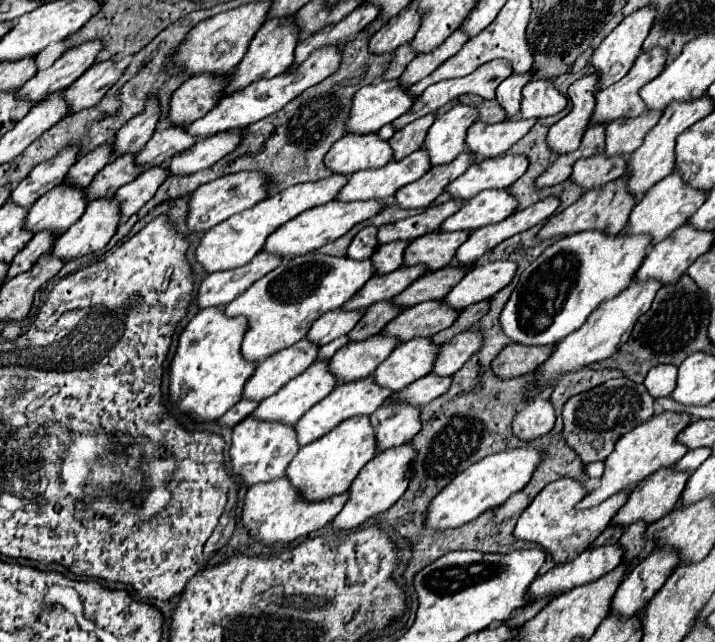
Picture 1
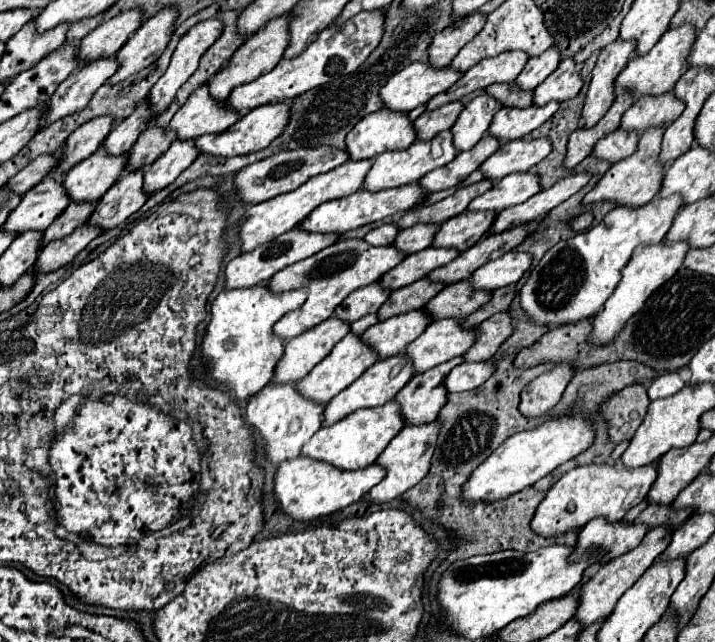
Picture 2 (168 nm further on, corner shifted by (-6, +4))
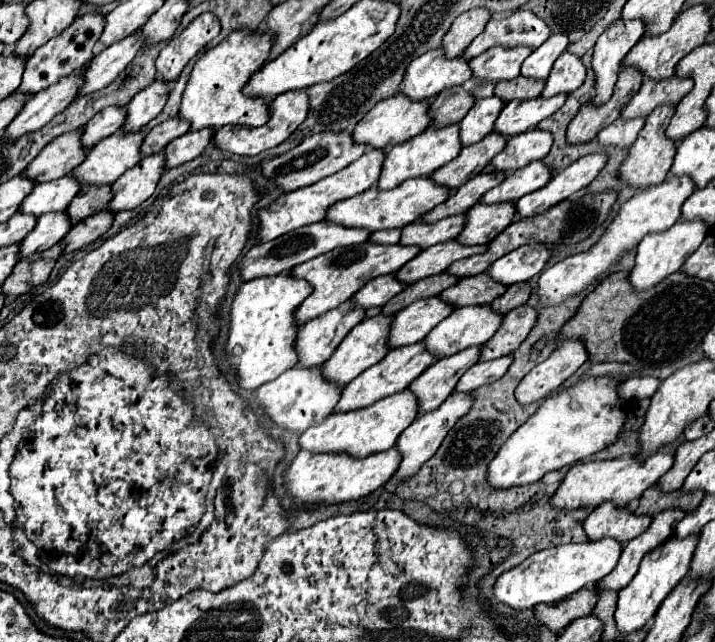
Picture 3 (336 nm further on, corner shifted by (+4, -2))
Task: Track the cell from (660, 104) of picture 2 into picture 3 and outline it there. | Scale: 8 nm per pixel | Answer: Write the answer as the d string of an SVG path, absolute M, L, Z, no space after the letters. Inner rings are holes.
M676 78L670 80L644 80L638 94L632 96L632 100L622 108L620 118L622 120L634 120L634 118L648 118L654 108L660 104L678 104L690 90L694 82L690 78Z

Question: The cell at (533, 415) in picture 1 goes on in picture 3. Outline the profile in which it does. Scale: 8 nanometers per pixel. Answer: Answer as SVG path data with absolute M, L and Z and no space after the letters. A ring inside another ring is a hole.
M566 340L562 342L548 360L540 362L536 368L532 368L516 386L516 400L522 406L528 406L532 402L538 402L558 390L564 380L568 380L584 362L586 362L586 350L582 342L578 340Z

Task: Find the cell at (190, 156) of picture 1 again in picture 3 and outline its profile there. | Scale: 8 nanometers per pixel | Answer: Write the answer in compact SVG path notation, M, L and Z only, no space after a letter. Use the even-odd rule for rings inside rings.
M304 90L300 92L284 92L284 96L276 96L270 104L268 104L268 114L270 120L264 126L258 128L236 128L236 126L228 126L228 128L220 128L214 132L214 146L222 152L230 152L230 154L238 154L238 156L256 156L268 148L278 146L280 142L284 142L306 118L308 114L308 96Z

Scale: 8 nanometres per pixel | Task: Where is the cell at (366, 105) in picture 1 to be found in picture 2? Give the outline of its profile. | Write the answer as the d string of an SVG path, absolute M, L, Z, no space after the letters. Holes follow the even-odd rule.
M412 62L382 86L380 98L384 108L410 112L416 106L426 104L432 96L448 90L462 76L464 72L454 70L452 66L436 70L430 62Z

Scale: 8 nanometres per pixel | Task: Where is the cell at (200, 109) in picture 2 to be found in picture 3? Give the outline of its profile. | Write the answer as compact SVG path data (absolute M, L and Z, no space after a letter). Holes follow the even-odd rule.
M264 30L258 32L232 32L224 42L220 42L216 48L208 50L196 64L190 74L190 80L186 84L186 90L182 94L180 104L180 120L190 122L190 130L202 130L202 128L222 128L226 124L232 126L262 126L268 120L268 104L260 98L250 98L242 94L244 84L248 82L248 76L252 76L258 68L262 68L264 60L268 58L268 50L272 46L272 36Z

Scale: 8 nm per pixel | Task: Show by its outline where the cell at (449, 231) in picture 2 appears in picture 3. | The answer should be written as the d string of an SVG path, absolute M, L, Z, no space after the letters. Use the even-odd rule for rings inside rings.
M474 204L464 216L468 216L468 224L464 224L464 232L456 236L456 242L468 246L488 244L512 222L514 204Z

